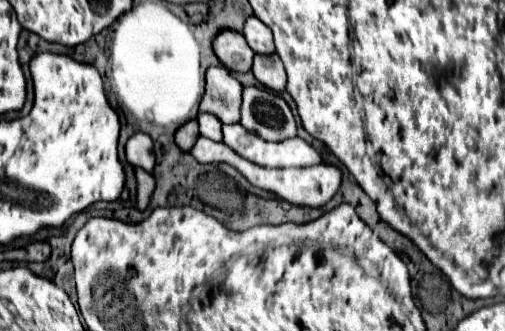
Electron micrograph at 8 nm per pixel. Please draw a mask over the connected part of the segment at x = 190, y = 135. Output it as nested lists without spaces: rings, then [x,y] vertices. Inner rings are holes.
[[[194,119],[184,123],[182,127],[178,127],[178,131],[174,135],[174,141],[182,151],[190,151],[192,145],[196,143],[196,139],[198,139],[198,129],[196,129],[196,121]]]

